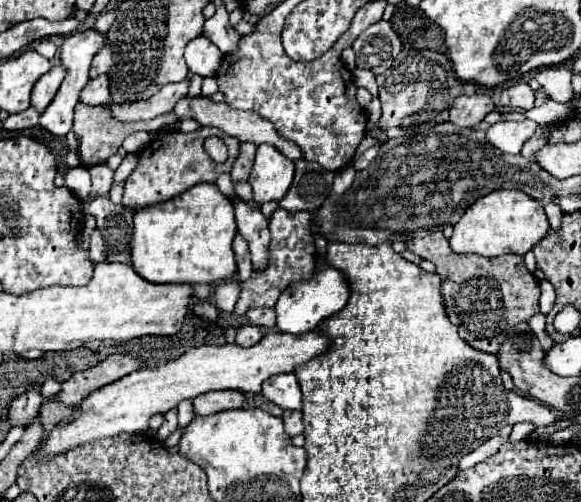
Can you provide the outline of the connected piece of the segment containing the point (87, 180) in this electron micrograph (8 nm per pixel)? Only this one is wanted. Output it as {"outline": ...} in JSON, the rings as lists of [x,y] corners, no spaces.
{"outline":[[[81,167],[67,169],[67,171],[63,171],[63,177],[65,177],[67,189],[69,189],[75,197],[83,199],[87,197],[89,191],[91,191],[91,177],[89,177],[89,171],[87,171],[87,169],[83,169],[83,171],[81,171]]]}

